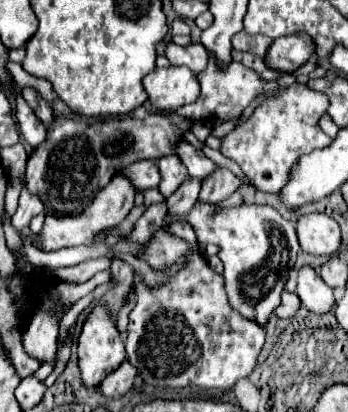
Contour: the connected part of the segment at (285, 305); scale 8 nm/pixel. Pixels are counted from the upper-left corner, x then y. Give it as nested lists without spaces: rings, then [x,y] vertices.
[[[283,292],[281,294],[281,304],[277,306],[277,310],[275,310],[275,316],[277,318],[291,318],[297,310],[299,310],[299,306],[301,306],[301,300],[295,296],[295,294],[291,294],[291,292]]]

